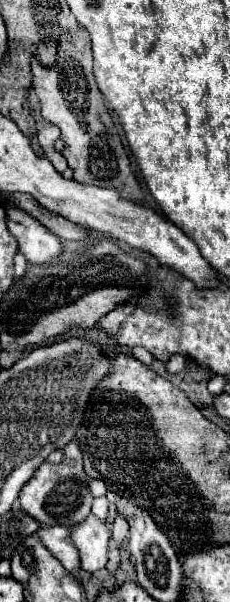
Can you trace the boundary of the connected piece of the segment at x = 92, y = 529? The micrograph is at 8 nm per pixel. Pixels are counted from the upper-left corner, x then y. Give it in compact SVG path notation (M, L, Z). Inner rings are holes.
M90 514L86 522L82 522L82 526L74 526L70 532L74 534L74 542L78 542L82 570L96 572L96 570L106 568L108 542L110 542L108 526Z

